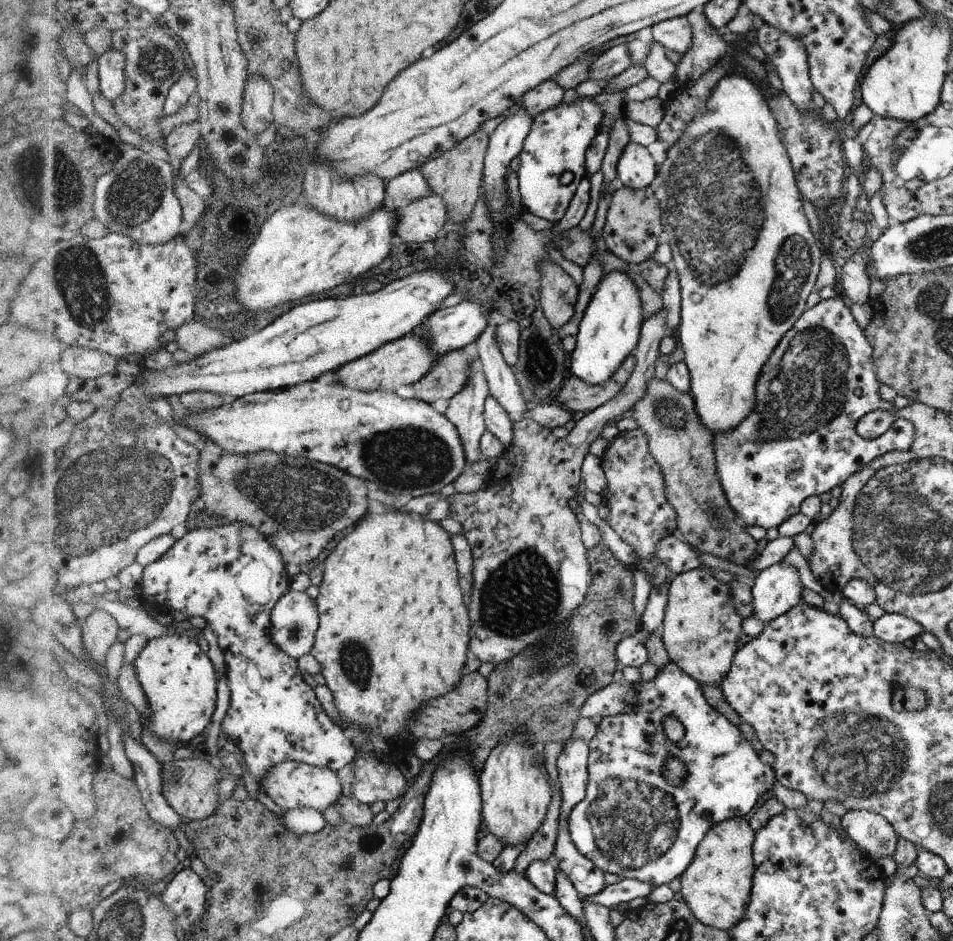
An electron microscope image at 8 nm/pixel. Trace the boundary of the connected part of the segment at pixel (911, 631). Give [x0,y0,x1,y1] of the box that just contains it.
[874,613,924,643]

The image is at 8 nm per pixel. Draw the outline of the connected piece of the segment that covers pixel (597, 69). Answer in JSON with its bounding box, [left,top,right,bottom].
[590,44,632,81]

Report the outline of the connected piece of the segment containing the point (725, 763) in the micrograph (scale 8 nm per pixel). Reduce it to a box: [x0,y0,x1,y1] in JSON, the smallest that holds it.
[568,661,776,886]

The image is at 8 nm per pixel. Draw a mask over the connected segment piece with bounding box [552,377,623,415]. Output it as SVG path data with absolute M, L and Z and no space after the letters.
M577 377L565 380L560 386L558 394L553 397L554 402L576 415L576 412L590 413L596 408L613 400L618 392L622 392L622 384L610 379L606 384L590 385Z

